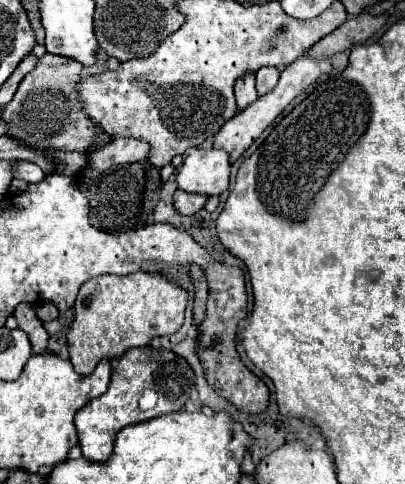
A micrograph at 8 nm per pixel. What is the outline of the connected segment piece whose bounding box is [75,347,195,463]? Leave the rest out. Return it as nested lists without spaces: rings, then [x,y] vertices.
[[[133,347],[125,351],[123,357],[115,363],[107,391],[101,397],[91,399],[75,415],[75,427],[83,457],[95,463],[109,459],[115,435],[123,427],[153,419],[157,415],[181,411],[189,401],[193,379],[193,371],[187,361],[173,351],[153,347]]]

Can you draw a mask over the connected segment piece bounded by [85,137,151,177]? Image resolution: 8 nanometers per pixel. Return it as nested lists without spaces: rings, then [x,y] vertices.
[[[121,137],[113,139],[109,145],[89,153],[89,167],[85,169],[85,175],[95,177],[103,173],[105,169],[113,165],[123,165],[123,163],[141,163],[149,159],[149,145],[147,141],[139,141],[133,137]]]

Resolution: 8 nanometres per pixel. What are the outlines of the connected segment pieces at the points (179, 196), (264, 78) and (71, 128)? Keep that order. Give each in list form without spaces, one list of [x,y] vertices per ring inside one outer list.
[[[177,189],[175,195],[173,195],[173,201],[175,201],[175,207],[177,207],[177,211],[179,211],[181,215],[193,215],[193,213],[197,213],[199,209],[205,207],[207,197],[201,197],[201,195],[197,195],[197,193],[185,193],[185,191]]]
[[[261,67],[255,73],[255,77],[257,77],[257,93],[265,95],[265,93],[269,93],[277,85],[279,69],[275,69],[275,67]]]
[[[45,53],[35,69],[23,77],[15,97],[5,105],[3,121],[11,125],[9,135],[19,137],[27,145],[45,149],[47,159],[51,159],[51,149],[63,151],[87,151],[97,137],[97,125],[87,117],[77,95],[77,81],[81,79],[83,65],[71,57]]]

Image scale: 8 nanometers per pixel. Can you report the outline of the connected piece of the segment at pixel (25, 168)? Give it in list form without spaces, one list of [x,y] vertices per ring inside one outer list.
[[[21,161],[19,171],[21,171],[21,179],[27,183],[39,183],[45,177],[45,173],[35,163],[27,163],[27,161]]]

